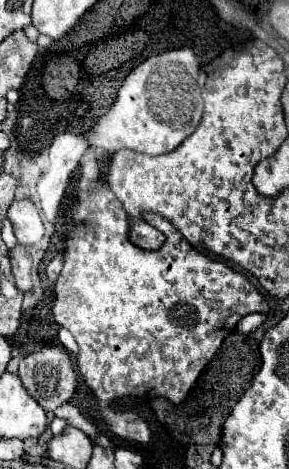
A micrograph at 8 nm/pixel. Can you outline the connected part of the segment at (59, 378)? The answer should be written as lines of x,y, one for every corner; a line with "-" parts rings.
46,346
40,352
28,354
22,362
20,362
20,370
18,376
24,384
24,388
30,392
30,396
46,410
46,412
54,412
60,404
68,402
76,390
76,374
70,362
68,352
64,352
62,348
56,346

